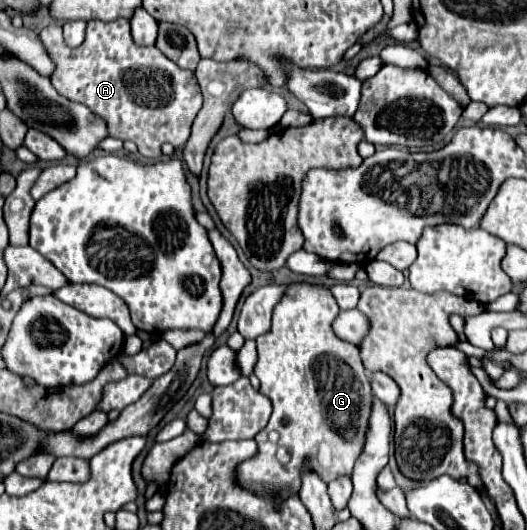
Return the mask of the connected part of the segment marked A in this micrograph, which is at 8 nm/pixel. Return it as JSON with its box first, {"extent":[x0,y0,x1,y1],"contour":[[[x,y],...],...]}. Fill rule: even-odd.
{"extent":[43,19,203,159],"contour":[[[115,19],[109,23],[89,21],[85,39],[75,49],[65,45],[61,31],[51,31],[43,35],[43,43],[57,65],[55,75],[51,77],[53,87],[67,99],[75,103],[83,103],[93,113],[101,115],[107,121],[111,137],[121,141],[133,141],[139,147],[139,153],[147,159],[159,159],[163,143],[171,143],[173,147],[181,147],[187,143],[191,135],[193,119],[199,113],[199,107],[203,107],[203,97],[195,73],[177,67],[155,45],[149,47],[137,45],[129,31],[129,19]]]}

